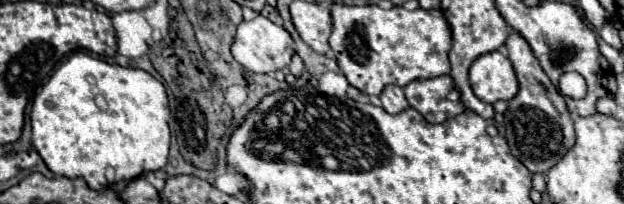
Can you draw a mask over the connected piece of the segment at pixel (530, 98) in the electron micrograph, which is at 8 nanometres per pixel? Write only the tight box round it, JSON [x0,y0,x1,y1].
[504,32,574,174]

